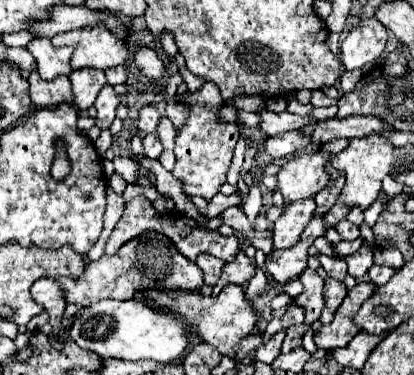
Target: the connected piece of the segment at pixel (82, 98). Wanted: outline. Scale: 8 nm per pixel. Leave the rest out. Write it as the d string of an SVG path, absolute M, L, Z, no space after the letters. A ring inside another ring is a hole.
M82 68L82 70L74 70L70 74L70 82L72 82L74 106L78 110L86 110L94 104L100 88L106 84L106 78L104 78L102 70Z

